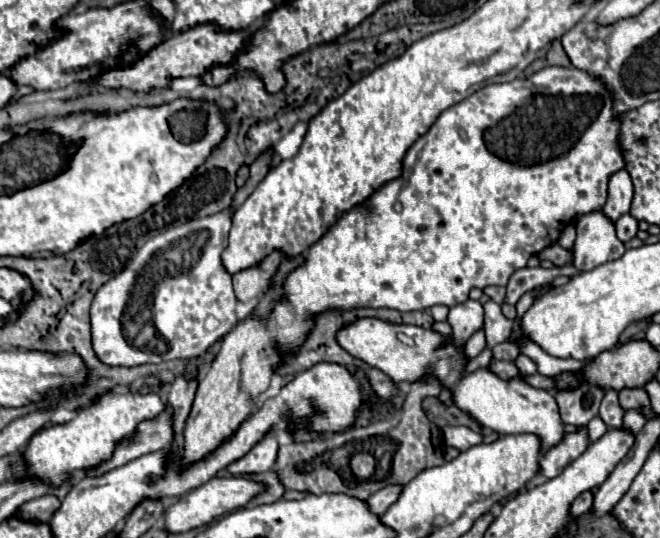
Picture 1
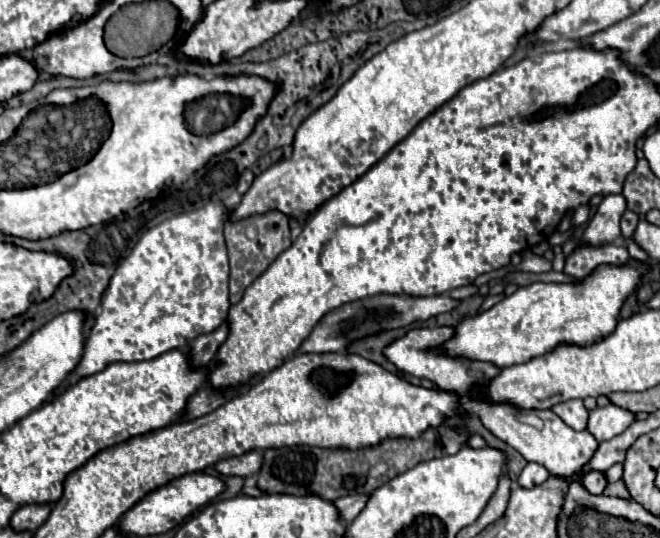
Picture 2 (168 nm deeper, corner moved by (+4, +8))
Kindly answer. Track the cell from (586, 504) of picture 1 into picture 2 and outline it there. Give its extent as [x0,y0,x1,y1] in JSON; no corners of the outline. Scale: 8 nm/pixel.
[582,472,606,494]

